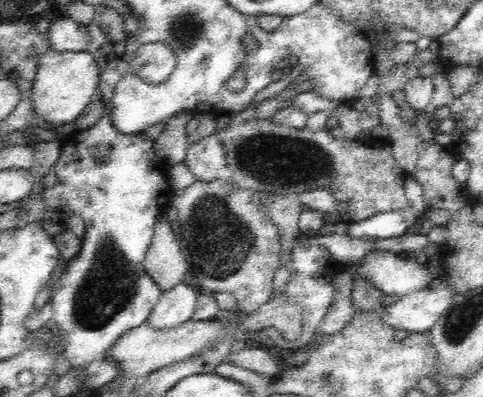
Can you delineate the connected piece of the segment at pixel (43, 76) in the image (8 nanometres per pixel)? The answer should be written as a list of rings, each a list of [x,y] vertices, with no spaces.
[[[54,48],[43,51],[29,91],[34,111],[55,126],[74,122],[99,87],[99,73],[98,62],[87,51],[56,51]]]

